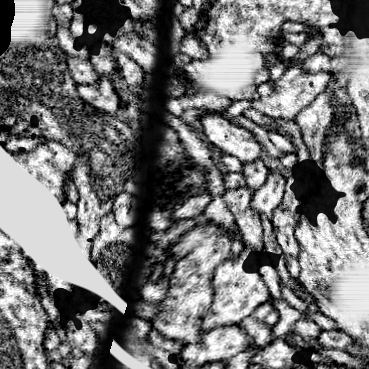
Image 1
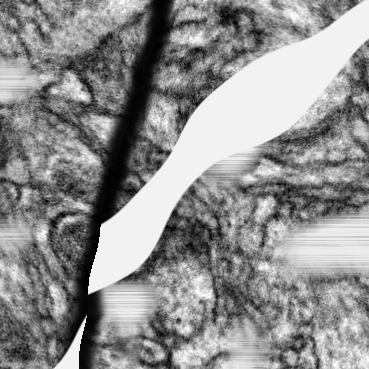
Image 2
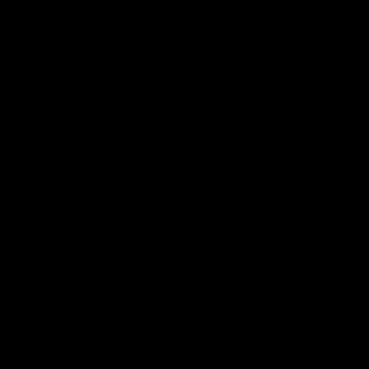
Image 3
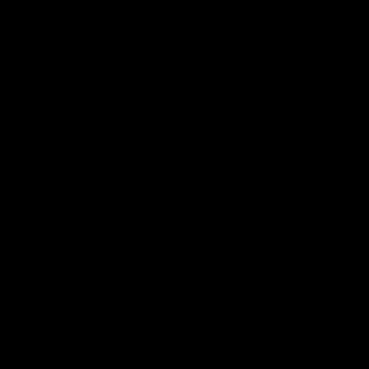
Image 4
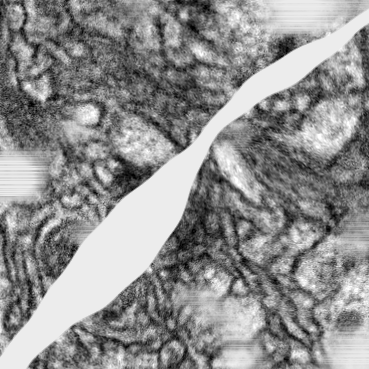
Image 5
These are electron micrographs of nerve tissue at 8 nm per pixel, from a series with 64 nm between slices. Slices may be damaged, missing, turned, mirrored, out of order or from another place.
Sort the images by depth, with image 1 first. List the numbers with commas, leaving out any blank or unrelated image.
1, 5, 2

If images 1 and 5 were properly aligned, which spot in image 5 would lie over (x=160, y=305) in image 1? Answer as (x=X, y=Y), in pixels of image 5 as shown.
(x=192, y=322)

